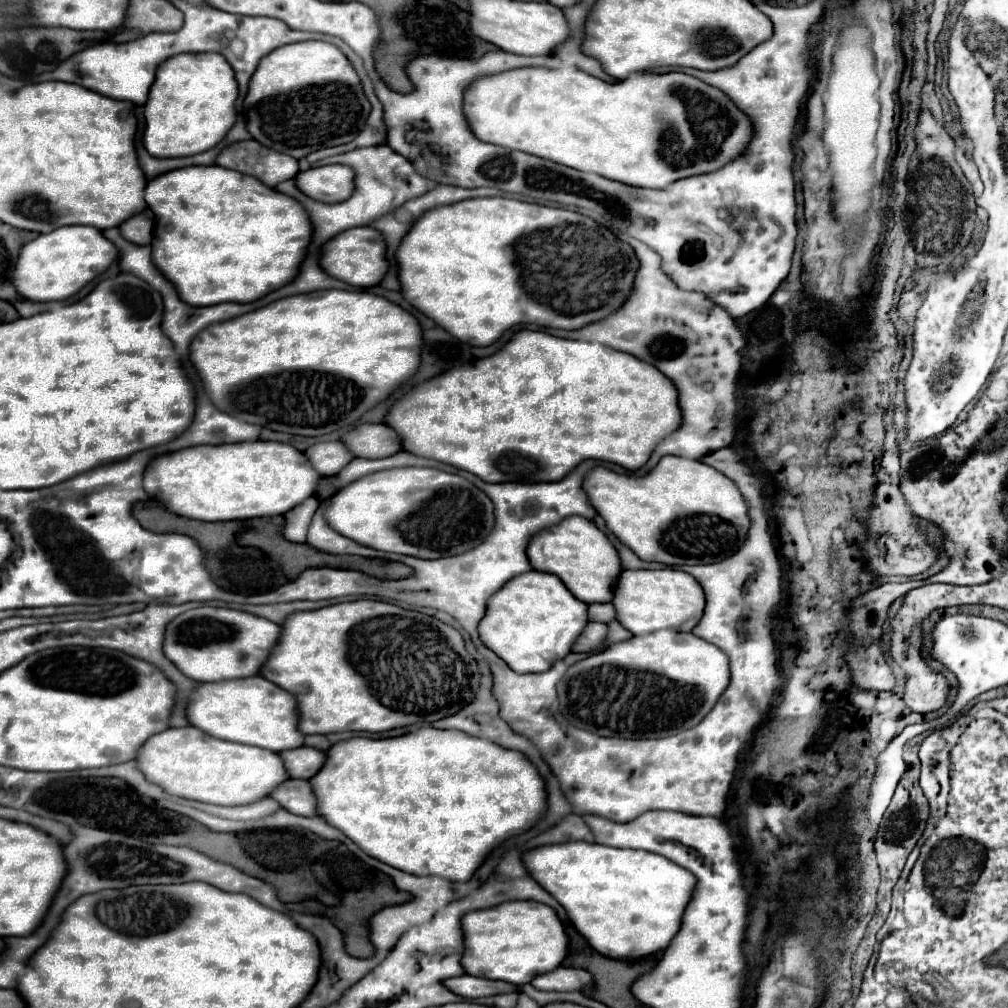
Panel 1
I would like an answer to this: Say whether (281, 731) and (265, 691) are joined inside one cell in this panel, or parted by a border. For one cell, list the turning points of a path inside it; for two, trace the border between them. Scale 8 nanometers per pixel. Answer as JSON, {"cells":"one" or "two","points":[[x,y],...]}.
{"cells":"one","points":[[254,708]]}

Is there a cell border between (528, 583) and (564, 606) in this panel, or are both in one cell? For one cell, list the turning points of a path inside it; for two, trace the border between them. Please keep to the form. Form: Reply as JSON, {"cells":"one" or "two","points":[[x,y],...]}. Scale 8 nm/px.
{"cells":"one","points":[[519,584],[528,593],[560,608]]}

